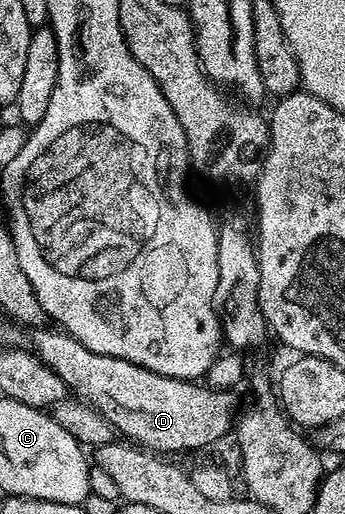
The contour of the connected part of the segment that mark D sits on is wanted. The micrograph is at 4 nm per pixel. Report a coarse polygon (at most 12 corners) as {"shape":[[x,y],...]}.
{"shape":[[54,326],[33,352],[119,437],[151,453],[214,444],[233,391],[90,352]]}

